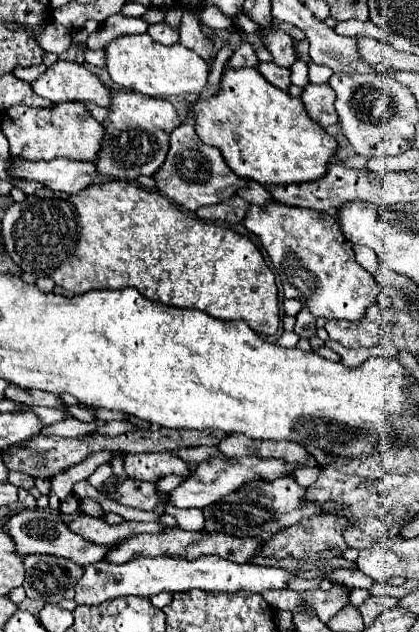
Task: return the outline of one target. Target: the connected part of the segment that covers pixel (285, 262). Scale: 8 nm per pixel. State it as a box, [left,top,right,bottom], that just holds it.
[245,199,381,319]

